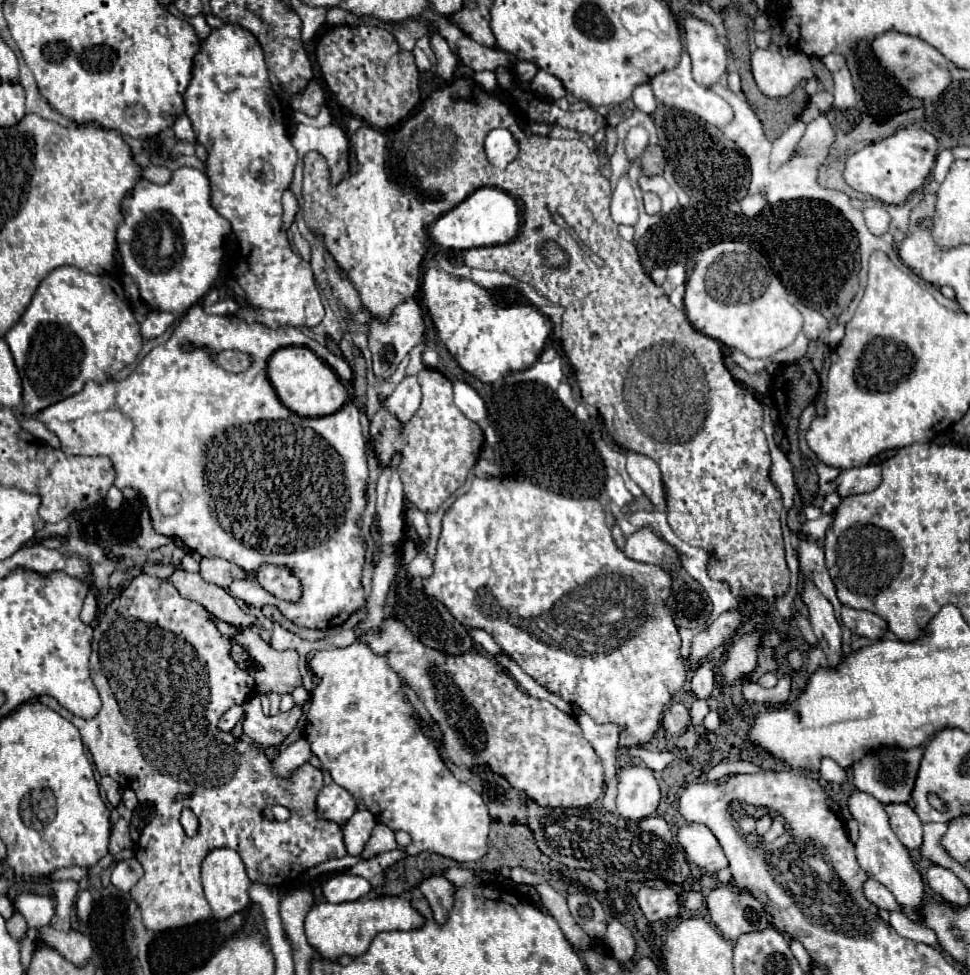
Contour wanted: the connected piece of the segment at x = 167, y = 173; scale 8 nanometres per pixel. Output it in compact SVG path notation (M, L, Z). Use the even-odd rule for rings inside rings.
M151 164L151 166L143 168L143 178L161 184L161 182L167 182L171 178L171 170L167 170L165 166L153 166Z

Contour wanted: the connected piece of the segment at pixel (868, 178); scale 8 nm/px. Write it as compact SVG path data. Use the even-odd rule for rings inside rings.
M913 124L909 128L895 132L891 138L867 146L865 150L847 158L843 176L845 182L857 192L869 194L887 204L903 204L909 194L921 190L927 184L927 178L935 164L935 156L937 156L937 140L929 132Z

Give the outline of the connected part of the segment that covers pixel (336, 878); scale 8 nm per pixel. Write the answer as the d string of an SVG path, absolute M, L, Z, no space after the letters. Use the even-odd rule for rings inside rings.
M343 872L333 874L323 884L323 896L331 904L353 902L353 900L367 896L369 892L371 892L371 884L365 878L353 876L353 874L343 874Z

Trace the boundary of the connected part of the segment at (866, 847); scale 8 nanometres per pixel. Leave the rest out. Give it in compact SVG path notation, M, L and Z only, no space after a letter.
M853 790L847 798L847 808L853 814L853 818L859 824L859 840L855 844L857 850L857 860L859 866L867 872L869 878L881 882L885 888L889 888L895 898L901 902L905 914L911 920L919 920L917 908L921 908L921 902L925 900L925 890L923 890L923 880L919 870L915 868L909 850L899 842L899 838L895 836L895 832L889 826L889 814L885 812L883 804L879 800L875 800L871 794L861 792L861 790Z

